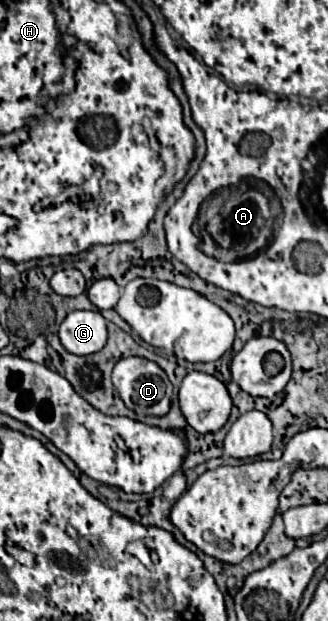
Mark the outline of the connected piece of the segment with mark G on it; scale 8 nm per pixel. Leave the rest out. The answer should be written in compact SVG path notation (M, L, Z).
M97 310L71 312L59 328L59 340L75 356L95 354L107 344L107 322Z

